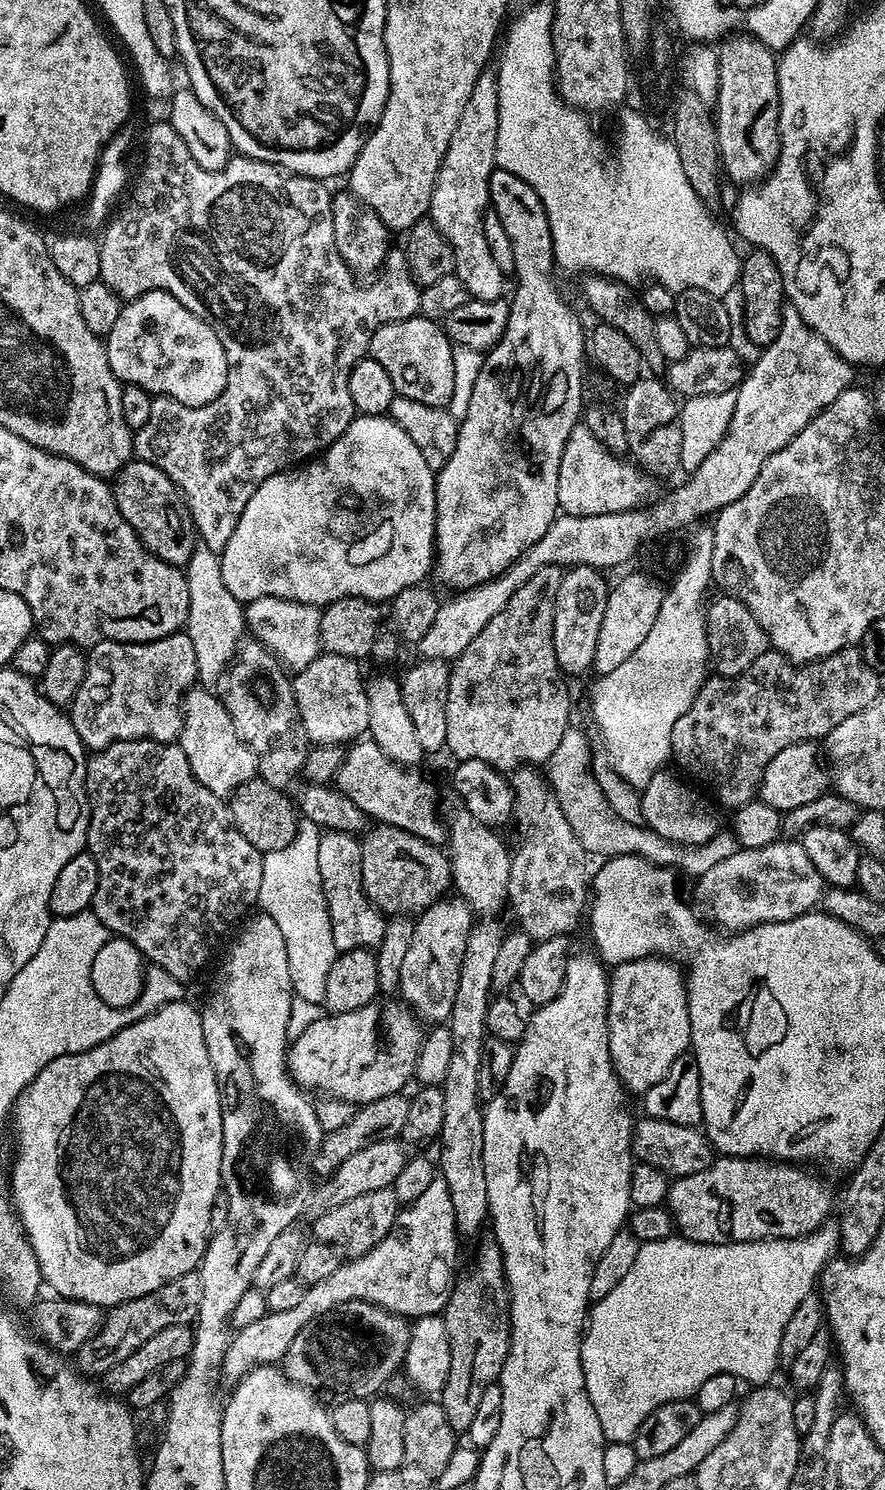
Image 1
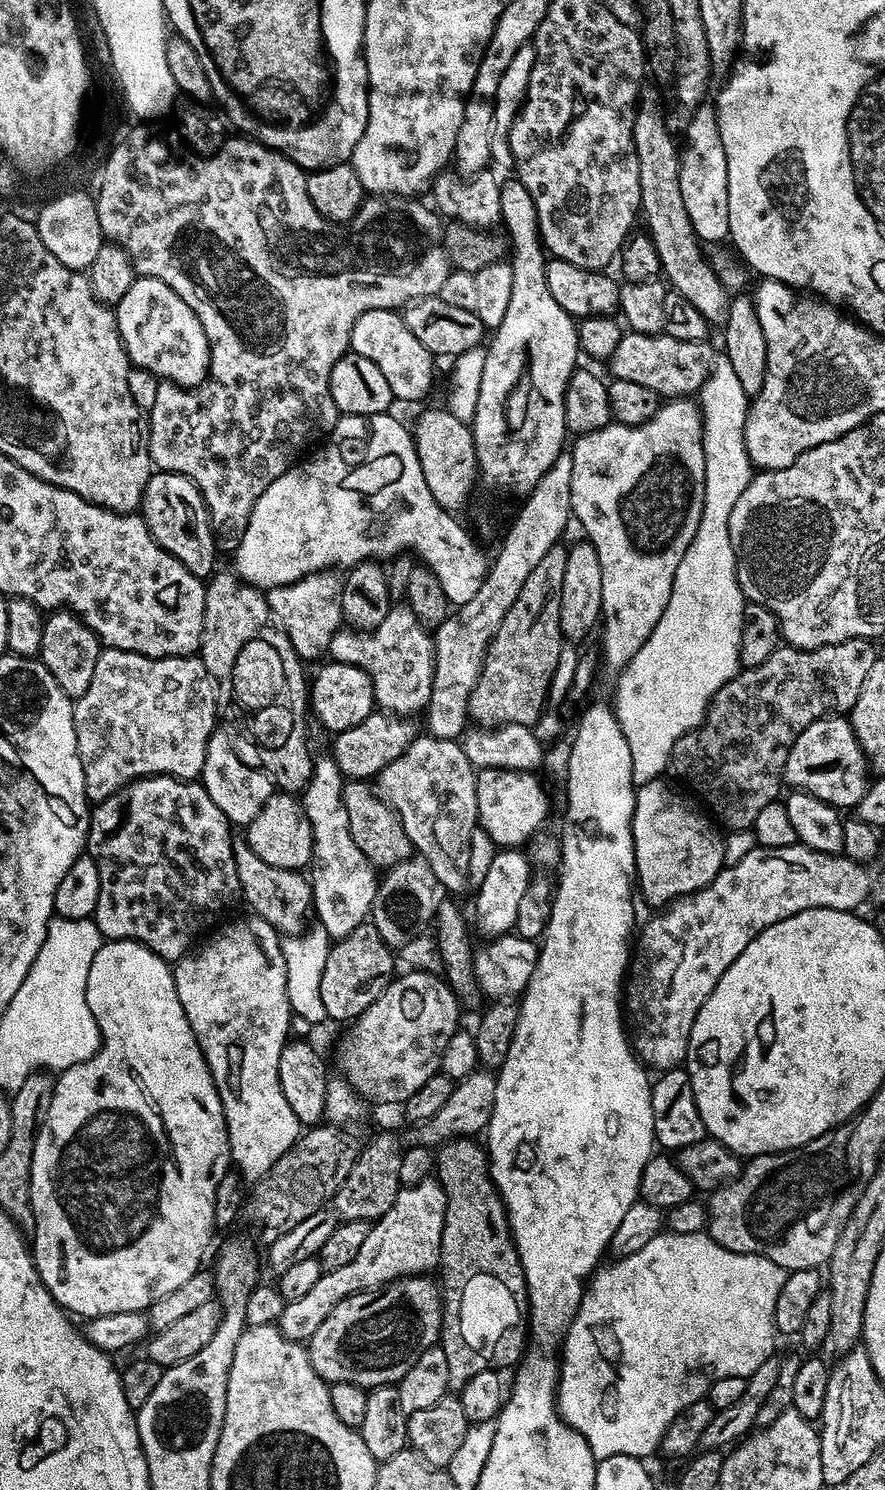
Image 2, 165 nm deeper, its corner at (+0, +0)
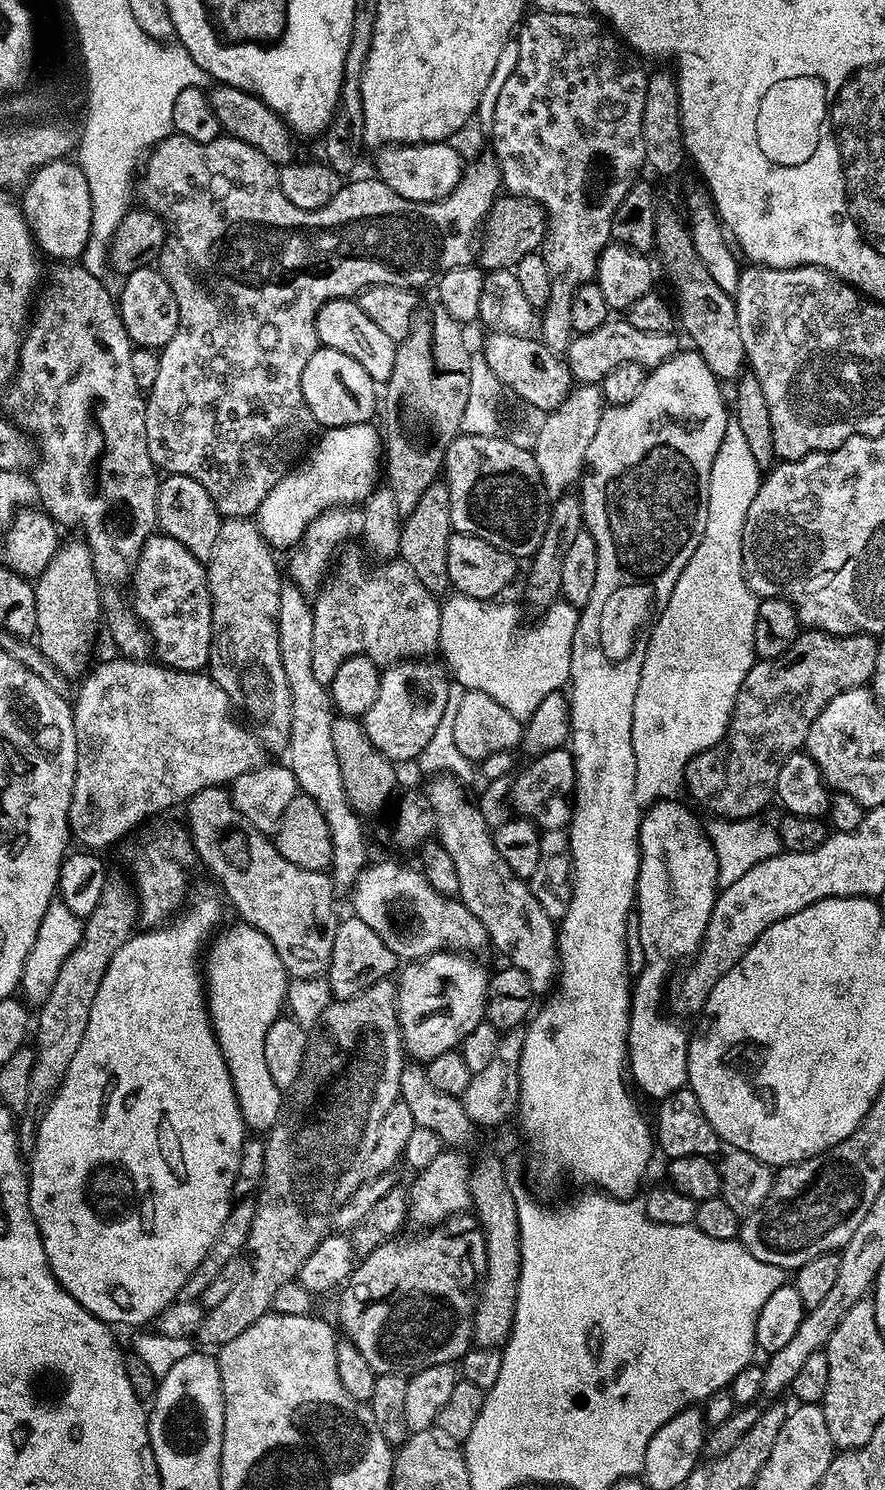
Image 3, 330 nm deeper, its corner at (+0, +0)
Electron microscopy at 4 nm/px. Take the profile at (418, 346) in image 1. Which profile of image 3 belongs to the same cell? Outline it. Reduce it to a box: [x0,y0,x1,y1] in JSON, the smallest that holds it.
[316,299,397,386]

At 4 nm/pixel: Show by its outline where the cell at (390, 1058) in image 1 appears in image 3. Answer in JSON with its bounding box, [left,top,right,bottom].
[396,952,488,1062]

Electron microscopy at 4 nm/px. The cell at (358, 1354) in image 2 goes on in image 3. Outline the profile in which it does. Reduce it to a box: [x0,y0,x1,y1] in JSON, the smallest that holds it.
[339,1226,484,1376]

